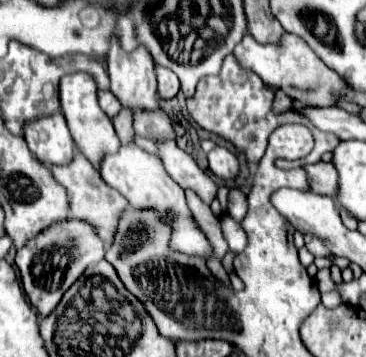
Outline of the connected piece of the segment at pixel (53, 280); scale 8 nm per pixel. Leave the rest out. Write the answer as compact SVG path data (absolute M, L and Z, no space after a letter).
M72 219L64 221L64 225L52 225L52 229L44 229L16 253L22 287L30 305L40 313L40 317L48 317L60 303L62 295L86 271L86 267L98 263L100 259L104 259L104 245L100 245L96 231L90 225L84 225L84 221Z

